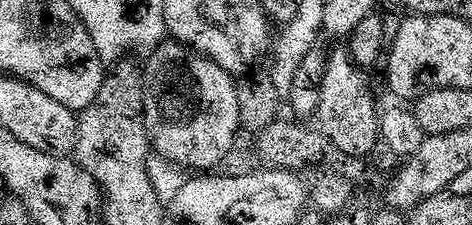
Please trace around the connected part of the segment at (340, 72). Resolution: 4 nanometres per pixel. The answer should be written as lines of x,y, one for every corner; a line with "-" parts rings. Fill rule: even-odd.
349,50
329,52
325,56
325,63
322,69
320,82
317,84
318,91
318,107
316,112
317,130
324,133
324,137
328,137
328,141
332,141
332,145
336,145
336,149
341,149
343,153
349,155
369,156
372,145
376,145
376,141
380,137
378,129
378,120
380,118
380,106
374,100
374,91
370,88
370,79
365,70
359,67
349,53

